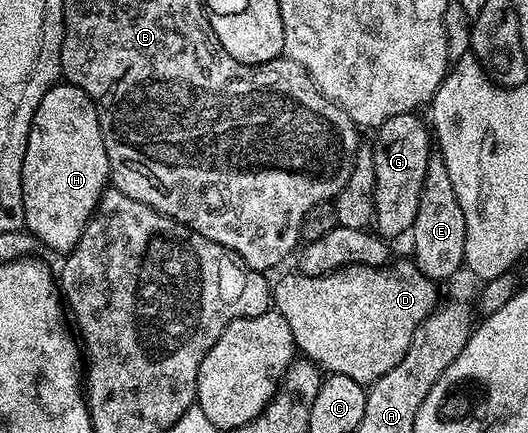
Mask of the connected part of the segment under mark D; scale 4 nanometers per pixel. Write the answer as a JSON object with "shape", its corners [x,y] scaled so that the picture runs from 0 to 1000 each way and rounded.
{"shape":[[[744,603],[723,614],[655,614],[593,642],[555,628],[519,651],[513,663],[519,714],[542,730],[542,748],[549,748],[563,811],[583,834],[597,836],[608,857],[663,868],[663,878],[691,896],[731,868],[731,859],[739,859],[739,850],[746,850],[746,841],[769,822],[769,804],[777,804],[777,785],[792,748],[818,727],[830,704],[828,654],[809,642],[790,619],[786,603],[771,603]]]}

